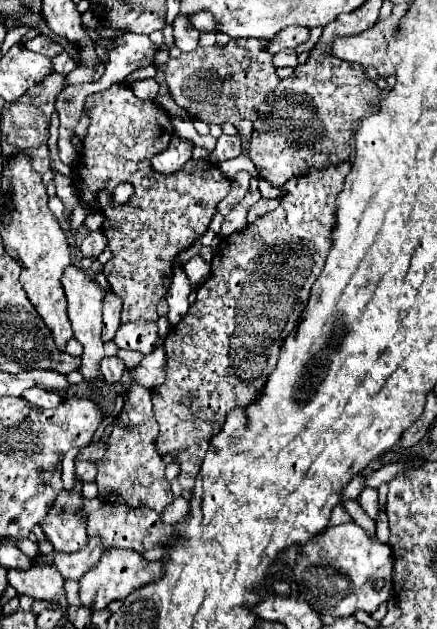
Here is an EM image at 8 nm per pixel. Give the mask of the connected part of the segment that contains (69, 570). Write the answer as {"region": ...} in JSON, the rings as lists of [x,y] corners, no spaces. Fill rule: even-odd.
{"region":[[[90,538],[84,550],[80,550],[76,554],[58,554],[58,552],[54,552],[54,554],[42,556],[38,560],[38,564],[54,564],[64,578],[78,580],[80,574],[84,574],[86,570],[90,570],[98,564],[98,558],[104,550],[106,548],[102,548],[98,538]]]}

